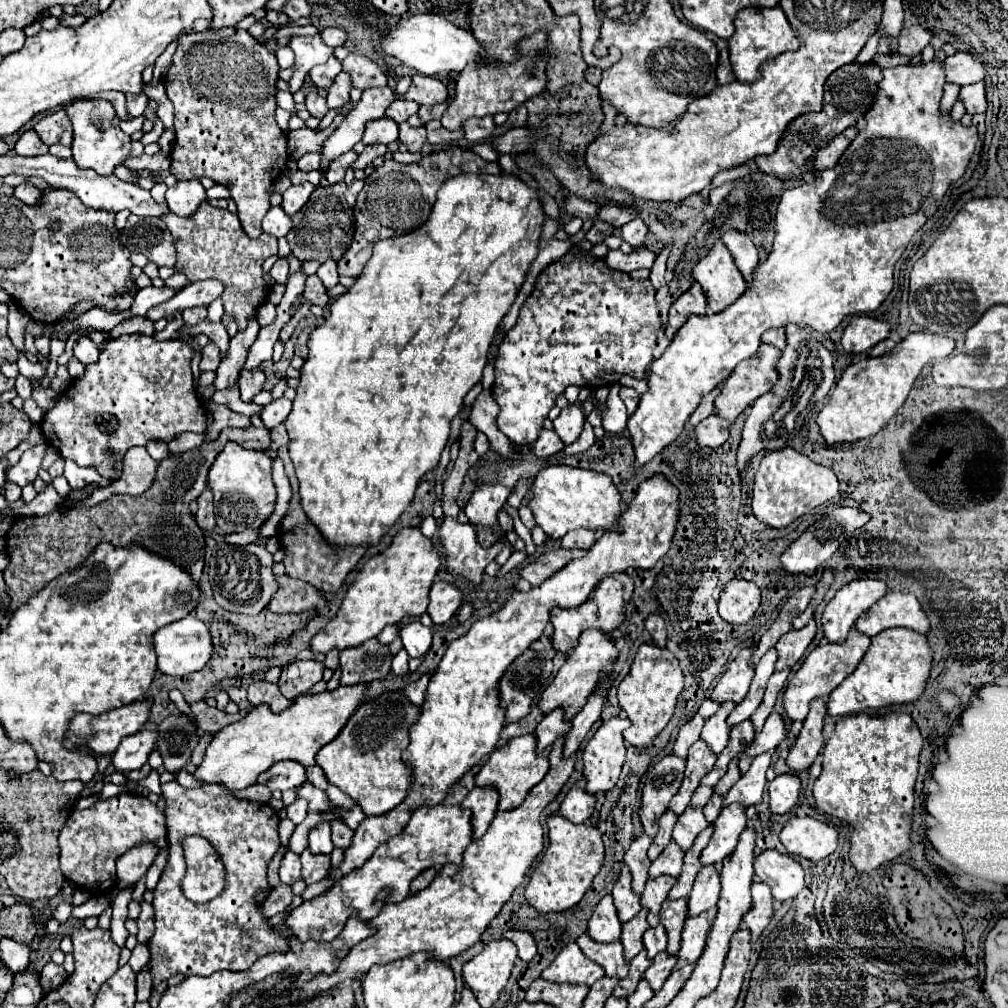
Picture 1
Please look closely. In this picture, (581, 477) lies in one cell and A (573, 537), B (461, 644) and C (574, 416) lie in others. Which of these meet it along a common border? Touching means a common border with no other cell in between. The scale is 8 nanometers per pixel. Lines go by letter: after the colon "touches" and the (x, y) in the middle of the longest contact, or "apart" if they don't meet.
A: touches (577, 529)
B: touches (617, 523)
C: apart

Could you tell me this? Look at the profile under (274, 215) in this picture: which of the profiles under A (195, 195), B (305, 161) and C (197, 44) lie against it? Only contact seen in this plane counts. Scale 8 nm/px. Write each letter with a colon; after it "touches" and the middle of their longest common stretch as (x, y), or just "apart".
A: apart
B: apart
C: touches (262, 219)

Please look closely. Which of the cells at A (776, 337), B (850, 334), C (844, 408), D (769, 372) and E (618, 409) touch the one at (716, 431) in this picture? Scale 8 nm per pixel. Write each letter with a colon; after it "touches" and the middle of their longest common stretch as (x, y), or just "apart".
A: apart
B: apart
C: apart
D: touches (722, 418)
E: apart

